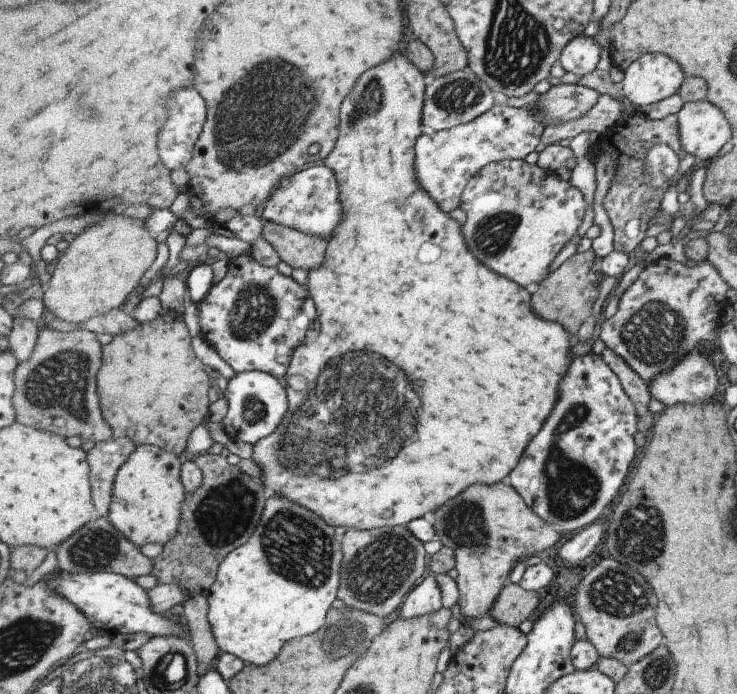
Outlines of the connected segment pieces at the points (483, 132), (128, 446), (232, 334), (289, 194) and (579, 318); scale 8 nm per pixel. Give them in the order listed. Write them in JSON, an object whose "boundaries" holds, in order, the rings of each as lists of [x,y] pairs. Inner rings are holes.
{"boundaries":[[[[495,105],[469,124],[442,131],[425,131],[416,144],[417,178],[421,178],[421,186],[433,196],[441,210],[453,212],[461,204],[465,189],[477,171],[494,162],[524,160],[537,150],[543,130],[543,122],[527,105],[520,108]]],[[[110,438],[105,442],[96,443],[88,451],[89,466],[92,466],[92,493],[97,512],[107,517],[111,512],[113,489],[119,469],[135,452],[138,444],[131,438]]],[[[251,253],[243,254],[237,256],[228,261],[228,271],[226,275],[218,282],[211,286],[207,296],[199,302],[200,308],[200,323],[201,323],[201,338],[203,338],[219,355],[220,358],[224,359],[234,370],[234,372],[251,372],[253,370],[259,370],[267,372],[267,374],[273,374],[275,378],[280,379],[282,382],[287,376],[287,370],[291,366],[291,360],[293,360],[293,352],[305,342],[305,336],[313,324],[313,320],[317,318],[317,308],[315,308],[315,301],[313,300],[310,290],[306,288],[297,280],[293,280],[291,276],[284,276],[277,270],[276,267],[266,267],[263,266],[260,262],[257,262],[257,259],[252,257]]],[[[325,163],[307,167],[292,177],[284,178],[271,198],[260,209],[264,220],[271,220],[309,236],[319,236],[326,241],[333,237],[337,226],[344,221],[345,209],[341,202],[340,182],[337,175]]],[[[593,249],[584,253],[575,253],[569,257],[538,286],[537,292],[533,294],[533,310],[541,318],[561,322],[565,330],[577,336],[581,327],[591,321],[593,304],[599,298],[599,290],[593,288],[593,282],[591,282],[593,266],[595,266]]]]}

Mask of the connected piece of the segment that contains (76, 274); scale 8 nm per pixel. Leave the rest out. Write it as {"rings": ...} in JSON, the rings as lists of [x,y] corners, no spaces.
{"rings":[[[106,214],[103,220],[80,233],[57,260],[43,301],[54,317],[80,323],[95,316],[105,316],[114,309],[124,309],[127,300],[139,289],[139,282],[157,258],[156,235],[141,219]]]}

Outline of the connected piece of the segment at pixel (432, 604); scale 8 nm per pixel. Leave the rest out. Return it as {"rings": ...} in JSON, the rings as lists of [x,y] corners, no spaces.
{"rings":[[[432,572],[421,582],[420,586],[409,594],[405,605],[397,617],[413,619],[428,613],[441,611],[444,607],[442,591],[435,574]]]}

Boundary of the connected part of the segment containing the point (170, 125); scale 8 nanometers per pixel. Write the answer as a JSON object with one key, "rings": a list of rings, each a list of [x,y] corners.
{"rings":[[[181,88],[177,90],[177,94],[171,94],[167,108],[169,108],[169,120],[164,130],[161,130],[161,158],[170,171],[185,169],[192,161],[197,141],[204,132],[205,122],[208,121],[208,103],[197,88]]]}

